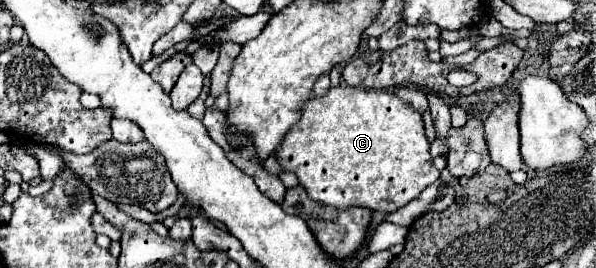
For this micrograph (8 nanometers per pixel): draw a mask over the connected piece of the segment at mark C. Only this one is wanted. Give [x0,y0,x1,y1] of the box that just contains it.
[277,85,439,213]

